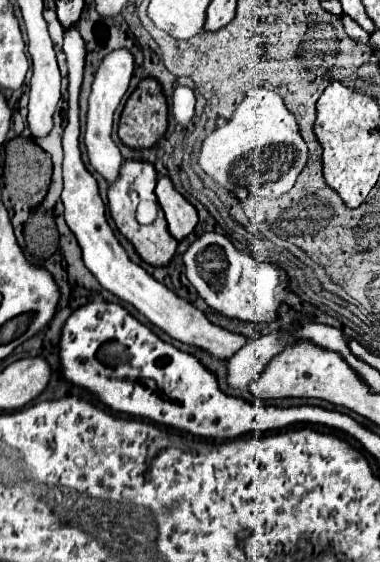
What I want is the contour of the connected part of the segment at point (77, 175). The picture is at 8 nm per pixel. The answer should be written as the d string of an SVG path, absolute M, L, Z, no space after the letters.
M72 27L70 31L64 31L64 53L68 61L68 93L70 93L70 109L68 109L68 127L64 131L62 143L64 143L64 189L62 189L62 203L64 203L64 219L70 227L70 231L76 235L80 247L82 247L82 259L88 271L98 279L98 283L114 293L118 299L134 305L142 315L148 317L150 323L160 327L168 337L182 341L186 345L198 347L212 355L214 359L228 361L238 349L248 345L250 341L244 335L230 333L214 323L210 323L202 311L198 311L192 303L186 299L178 297L170 289L166 289L162 283L158 283L154 277L150 277L140 265L130 263L126 251L114 237L114 231L110 229L106 215L104 215L104 203L98 195L98 183L96 179L88 173L88 169L82 163L80 157L80 125L78 125L78 93L80 93L80 83L82 83L82 71L84 71L84 43L82 37L78 35L78 29Z

